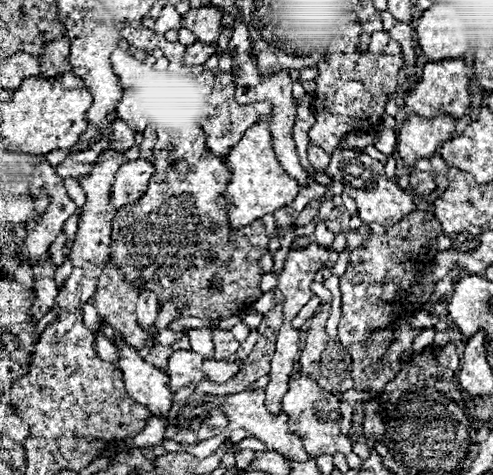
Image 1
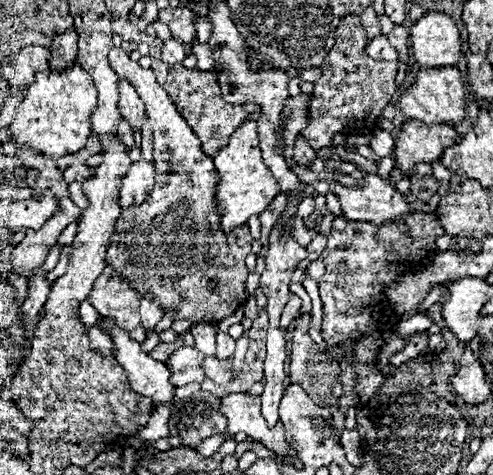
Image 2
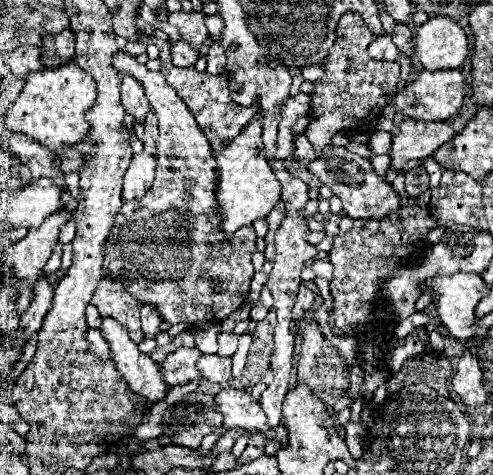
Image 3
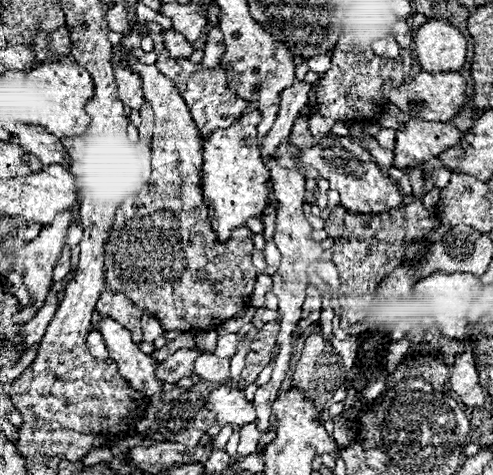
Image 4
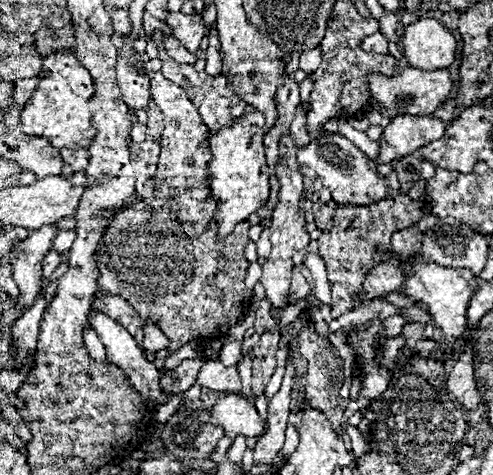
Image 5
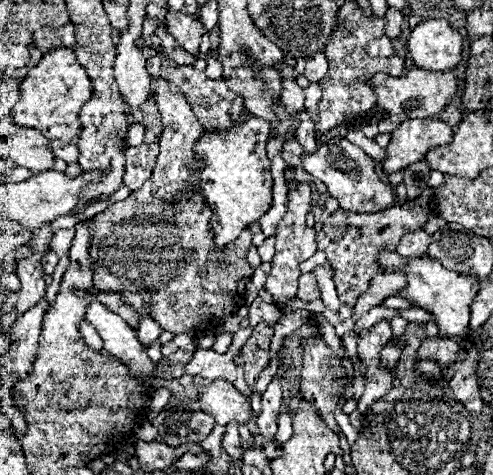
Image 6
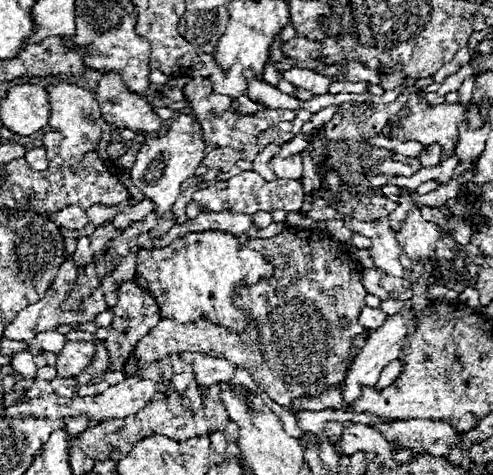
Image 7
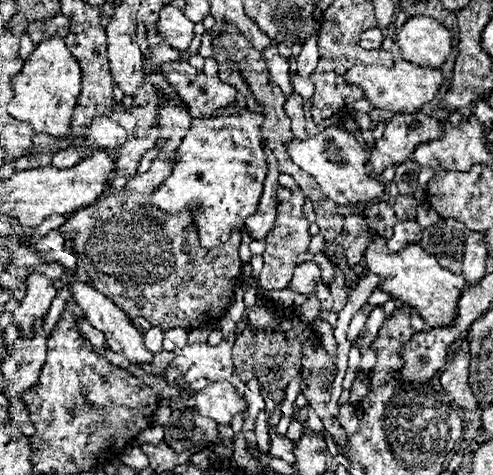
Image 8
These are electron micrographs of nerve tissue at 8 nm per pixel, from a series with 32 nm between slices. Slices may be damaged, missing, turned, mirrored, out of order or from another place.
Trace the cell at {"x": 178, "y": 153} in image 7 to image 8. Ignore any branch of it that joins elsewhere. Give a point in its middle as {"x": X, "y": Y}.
{"x": 337, "y": 161}

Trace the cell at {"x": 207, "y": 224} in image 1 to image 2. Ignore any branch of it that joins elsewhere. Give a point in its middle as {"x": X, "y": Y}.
{"x": 173, "y": 245}

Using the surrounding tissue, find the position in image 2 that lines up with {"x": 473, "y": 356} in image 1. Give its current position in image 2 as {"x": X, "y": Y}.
{"x": 469, "y": 361}

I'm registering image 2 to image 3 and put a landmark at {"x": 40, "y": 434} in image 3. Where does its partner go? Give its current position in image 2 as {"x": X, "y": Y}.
{"x": 41, "y": 429}

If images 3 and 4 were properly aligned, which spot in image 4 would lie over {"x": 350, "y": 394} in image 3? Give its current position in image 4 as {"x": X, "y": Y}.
{"x": 343, "y": 391}

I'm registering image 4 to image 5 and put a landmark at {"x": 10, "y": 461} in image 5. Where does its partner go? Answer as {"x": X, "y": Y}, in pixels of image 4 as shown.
{"x": 0, "y": 444}

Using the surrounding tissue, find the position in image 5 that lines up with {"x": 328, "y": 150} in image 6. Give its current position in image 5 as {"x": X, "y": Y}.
{"x": 320, "y": 140}

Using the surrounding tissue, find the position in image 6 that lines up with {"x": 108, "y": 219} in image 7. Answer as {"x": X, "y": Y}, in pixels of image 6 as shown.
{"x": 306, "y": 101}

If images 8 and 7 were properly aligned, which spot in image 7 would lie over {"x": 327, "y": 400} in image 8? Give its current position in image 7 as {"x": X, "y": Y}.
{"x": 379, "y": 105}

